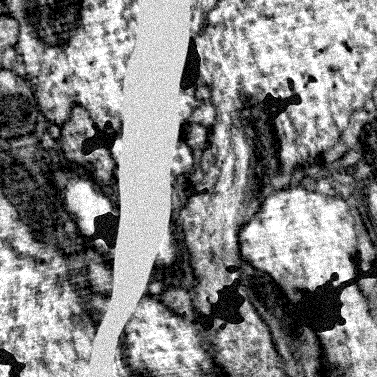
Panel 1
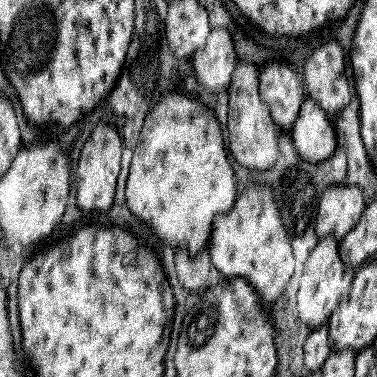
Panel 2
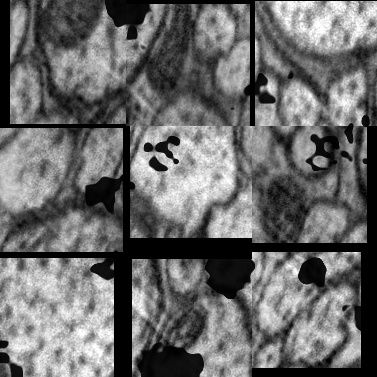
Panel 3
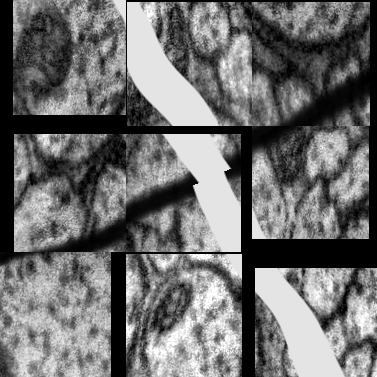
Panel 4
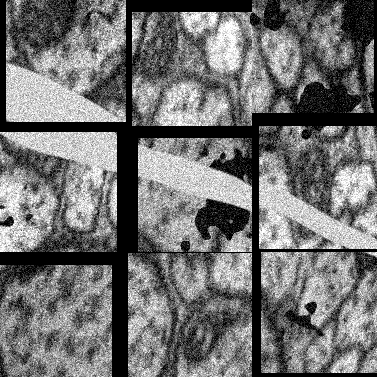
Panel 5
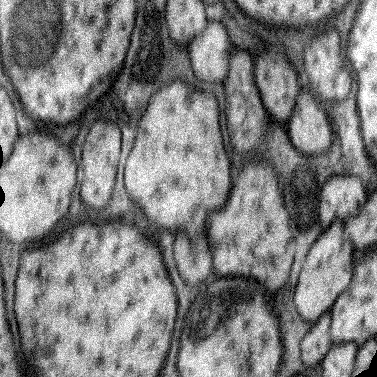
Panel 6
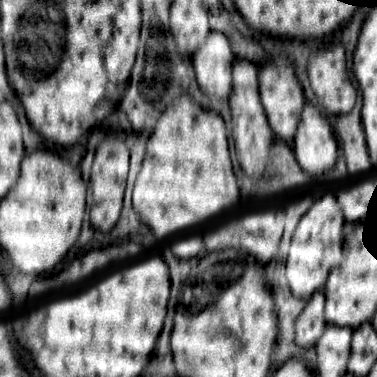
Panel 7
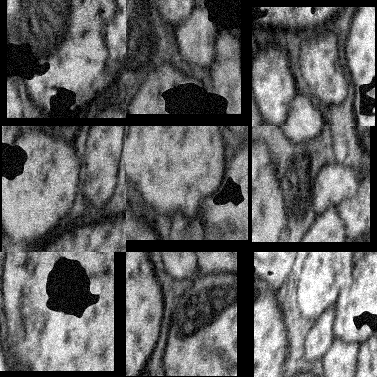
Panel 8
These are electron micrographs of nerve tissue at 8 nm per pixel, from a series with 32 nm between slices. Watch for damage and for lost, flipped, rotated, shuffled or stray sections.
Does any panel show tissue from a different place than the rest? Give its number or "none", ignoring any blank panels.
1

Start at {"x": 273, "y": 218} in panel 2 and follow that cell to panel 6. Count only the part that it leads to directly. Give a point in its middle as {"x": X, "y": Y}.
{"x": 251, "y": 237}

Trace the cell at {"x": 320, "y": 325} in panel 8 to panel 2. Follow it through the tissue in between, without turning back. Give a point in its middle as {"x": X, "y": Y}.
{"x": 316, "y": 346}

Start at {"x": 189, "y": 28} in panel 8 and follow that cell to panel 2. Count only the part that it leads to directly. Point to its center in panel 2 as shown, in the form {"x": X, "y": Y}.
{"x": 214, "y": 66}

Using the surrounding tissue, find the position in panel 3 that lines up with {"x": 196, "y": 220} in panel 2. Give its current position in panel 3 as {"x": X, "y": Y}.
{"x": 194, "y": 207}

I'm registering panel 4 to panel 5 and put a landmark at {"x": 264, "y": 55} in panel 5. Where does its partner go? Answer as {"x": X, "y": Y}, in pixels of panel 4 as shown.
{"x": 280, "y": 113}

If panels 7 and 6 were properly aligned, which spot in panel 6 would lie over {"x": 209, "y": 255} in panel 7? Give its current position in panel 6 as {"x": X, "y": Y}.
{"x": 218, "y": 281}

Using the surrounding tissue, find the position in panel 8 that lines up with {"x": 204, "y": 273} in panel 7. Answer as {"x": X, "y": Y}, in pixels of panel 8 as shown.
{"x": 198, "y": 295}

